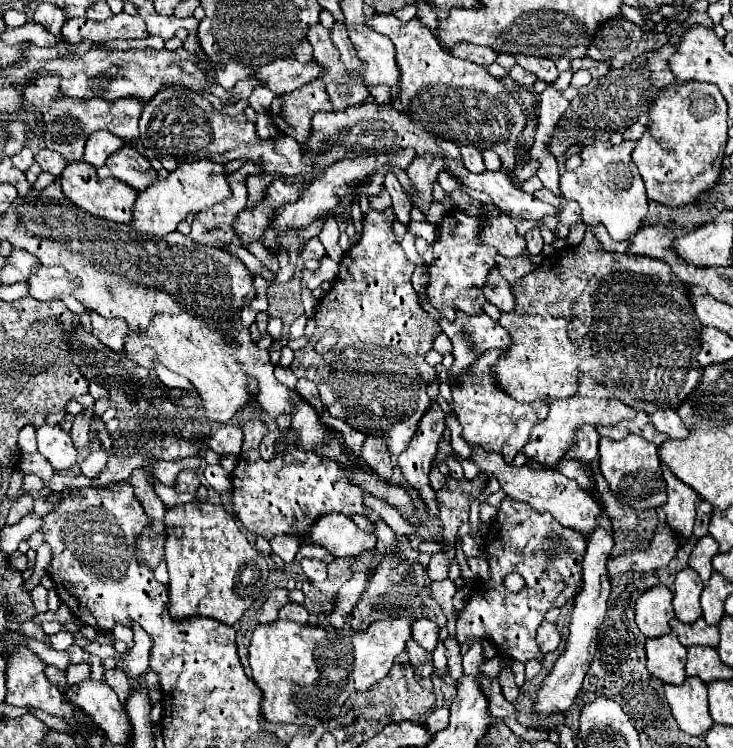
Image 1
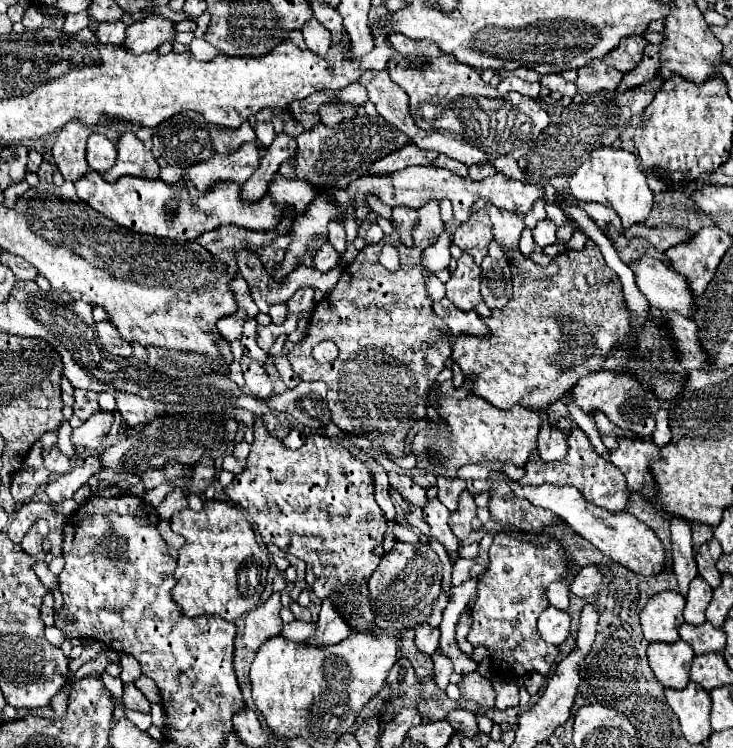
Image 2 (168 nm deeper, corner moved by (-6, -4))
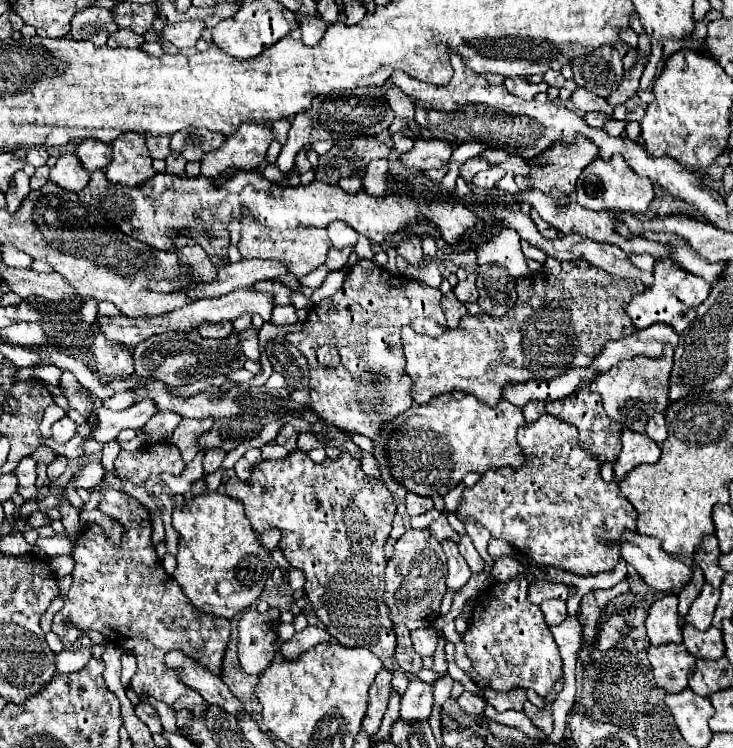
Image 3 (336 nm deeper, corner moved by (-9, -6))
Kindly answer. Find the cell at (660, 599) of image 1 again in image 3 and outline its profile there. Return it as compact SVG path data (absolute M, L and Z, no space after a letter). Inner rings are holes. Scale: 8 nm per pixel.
M665 595L655 601L649 609L649 617L645 621L647 637L651 645L663 643L681 643L681 617L677 613L677 597Z

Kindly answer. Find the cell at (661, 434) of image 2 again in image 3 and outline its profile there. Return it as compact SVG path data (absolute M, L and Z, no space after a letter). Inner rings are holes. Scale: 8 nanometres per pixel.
M663 413L659 415L653 415L649 421L647 421L647 431L645 435L649 435L657 445L661 445L665 439L667 439L667 431L665 431L665 419L663 419Z

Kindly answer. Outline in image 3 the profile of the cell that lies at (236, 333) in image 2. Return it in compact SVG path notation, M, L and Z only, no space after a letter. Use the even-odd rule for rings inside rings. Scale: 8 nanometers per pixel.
M223 321L223 323L215 323L215 325L205 323L205 325L199 327L199 333L201 333L203 337L207 337L207 339L223 339L223 337L227 337L231 331L233 331L233 323L231 323L231 321Z

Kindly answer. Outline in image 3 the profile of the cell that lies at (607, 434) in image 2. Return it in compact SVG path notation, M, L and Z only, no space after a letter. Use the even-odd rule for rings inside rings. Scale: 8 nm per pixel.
M583 387L581 391L575 391L575 395L569 395L567 399L561 399L561 401L555 401L555 403L547 403L545 411L549 415L559 417L565 423L571 423L573 427L577 427L581 445L589 453L595 455L595 461L599 461L599 463L605 463L605 461L615 463L617 461L619 451L621 451L619 425L607 417L599 395L595 395L589 387Z

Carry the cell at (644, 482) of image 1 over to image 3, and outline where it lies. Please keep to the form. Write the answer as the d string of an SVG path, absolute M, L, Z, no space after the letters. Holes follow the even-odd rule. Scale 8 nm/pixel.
M623 429L621 441L623 441L623 451L613 465L617 481L621 481L631 469L635 469L641 463L655 463L661 455L659 445L655 441L647 439L645 433Z

